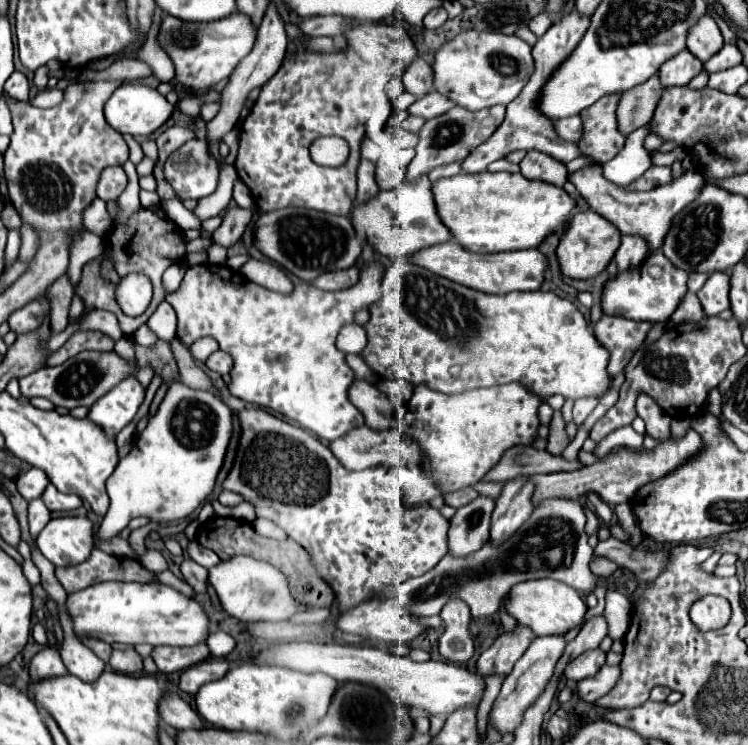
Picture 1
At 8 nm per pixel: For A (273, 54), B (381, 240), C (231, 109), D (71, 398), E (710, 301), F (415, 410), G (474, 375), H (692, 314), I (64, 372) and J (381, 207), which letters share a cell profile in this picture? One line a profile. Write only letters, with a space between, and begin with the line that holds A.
A C
B J
D I
E
F
G
H

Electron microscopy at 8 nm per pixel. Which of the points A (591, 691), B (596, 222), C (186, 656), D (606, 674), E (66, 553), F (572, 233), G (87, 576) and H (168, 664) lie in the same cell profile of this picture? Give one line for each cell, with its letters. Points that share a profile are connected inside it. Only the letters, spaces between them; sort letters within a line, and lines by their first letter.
A D
B F
C H
E
G

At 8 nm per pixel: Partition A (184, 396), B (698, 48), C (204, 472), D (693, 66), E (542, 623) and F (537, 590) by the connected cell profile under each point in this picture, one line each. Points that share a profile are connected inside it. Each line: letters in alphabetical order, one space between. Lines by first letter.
A C
B
D
E F

